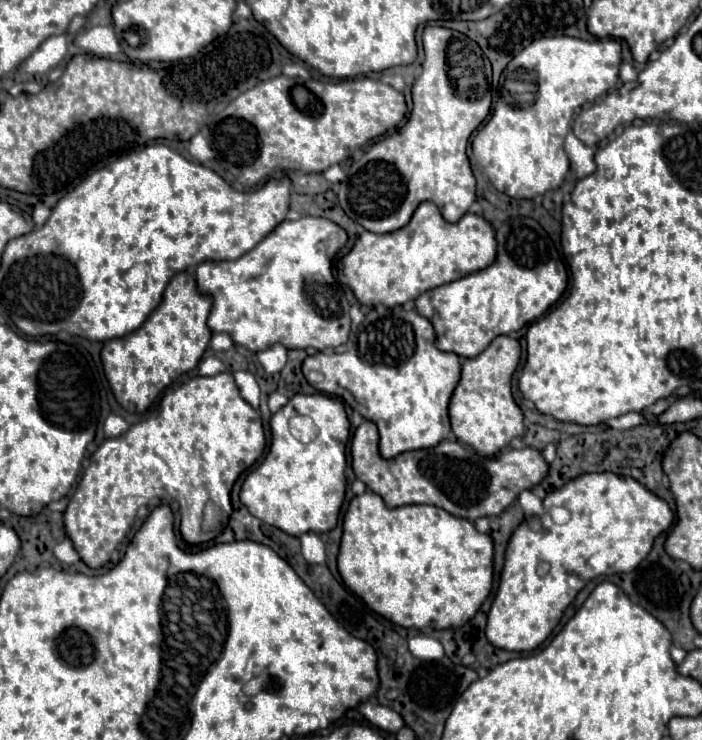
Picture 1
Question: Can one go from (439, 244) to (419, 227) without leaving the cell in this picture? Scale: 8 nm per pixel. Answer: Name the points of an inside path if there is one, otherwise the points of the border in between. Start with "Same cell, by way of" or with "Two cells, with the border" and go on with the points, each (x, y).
Same cell, by way of (431, 233)

